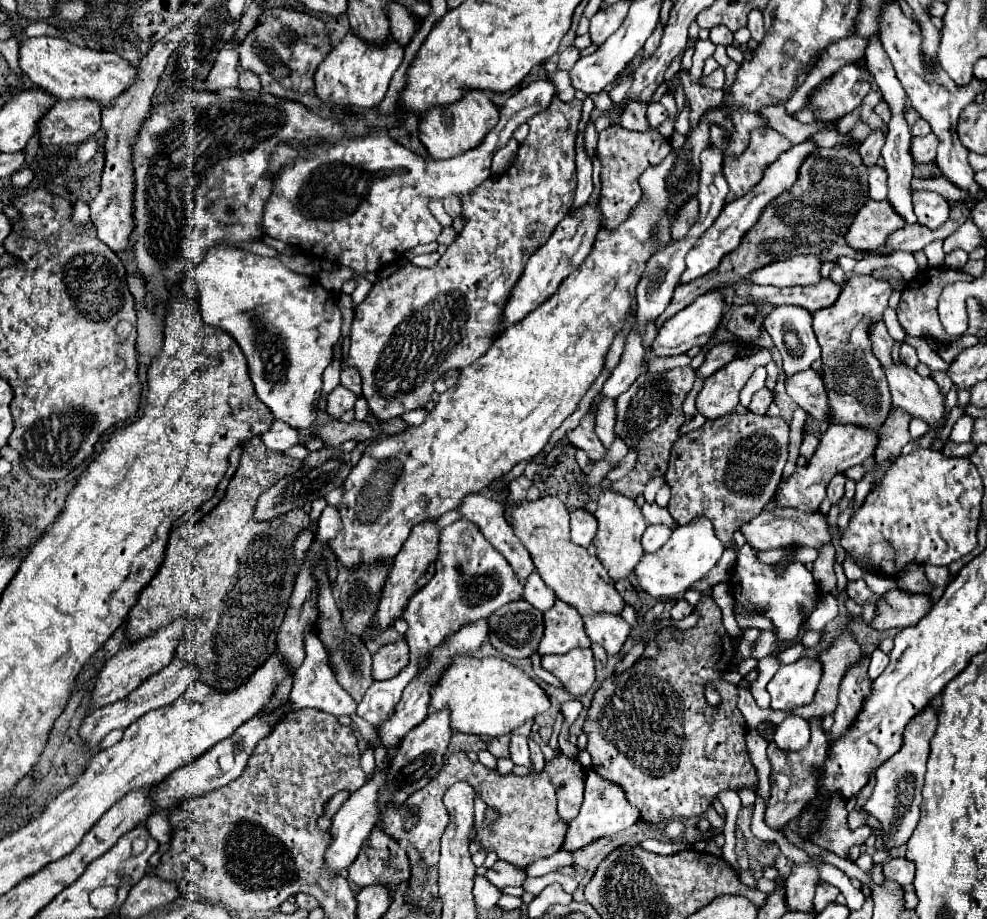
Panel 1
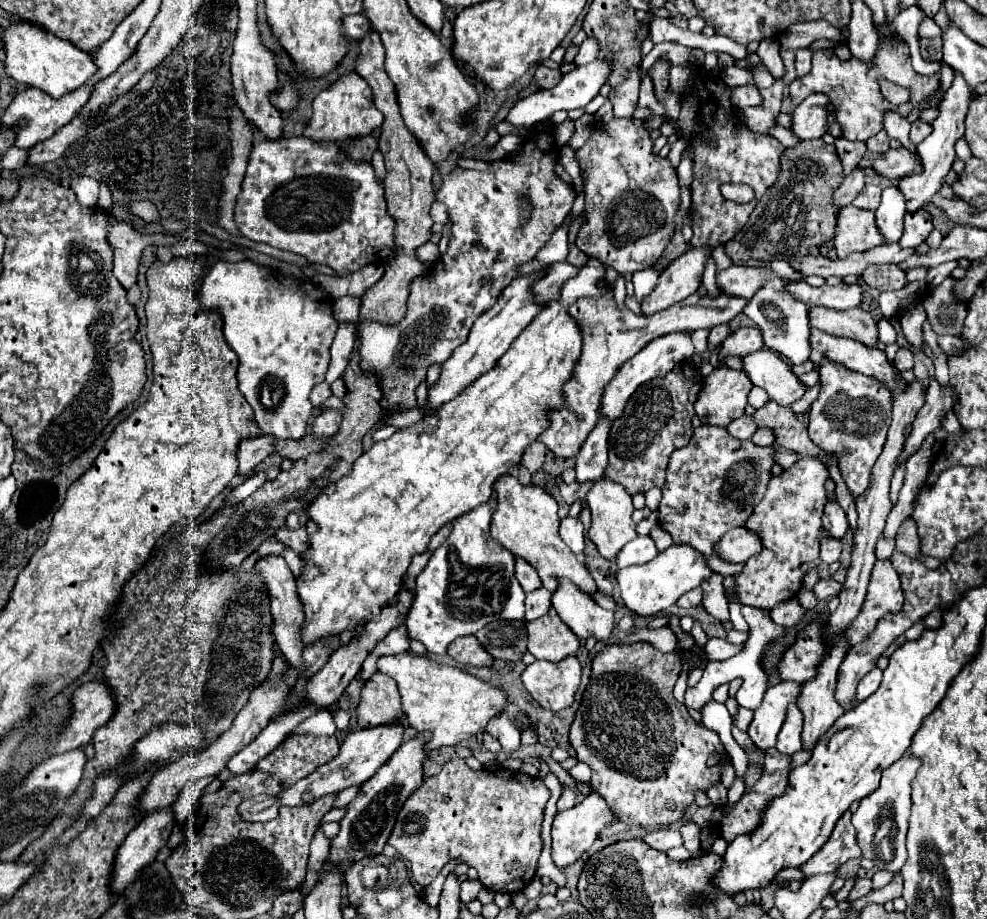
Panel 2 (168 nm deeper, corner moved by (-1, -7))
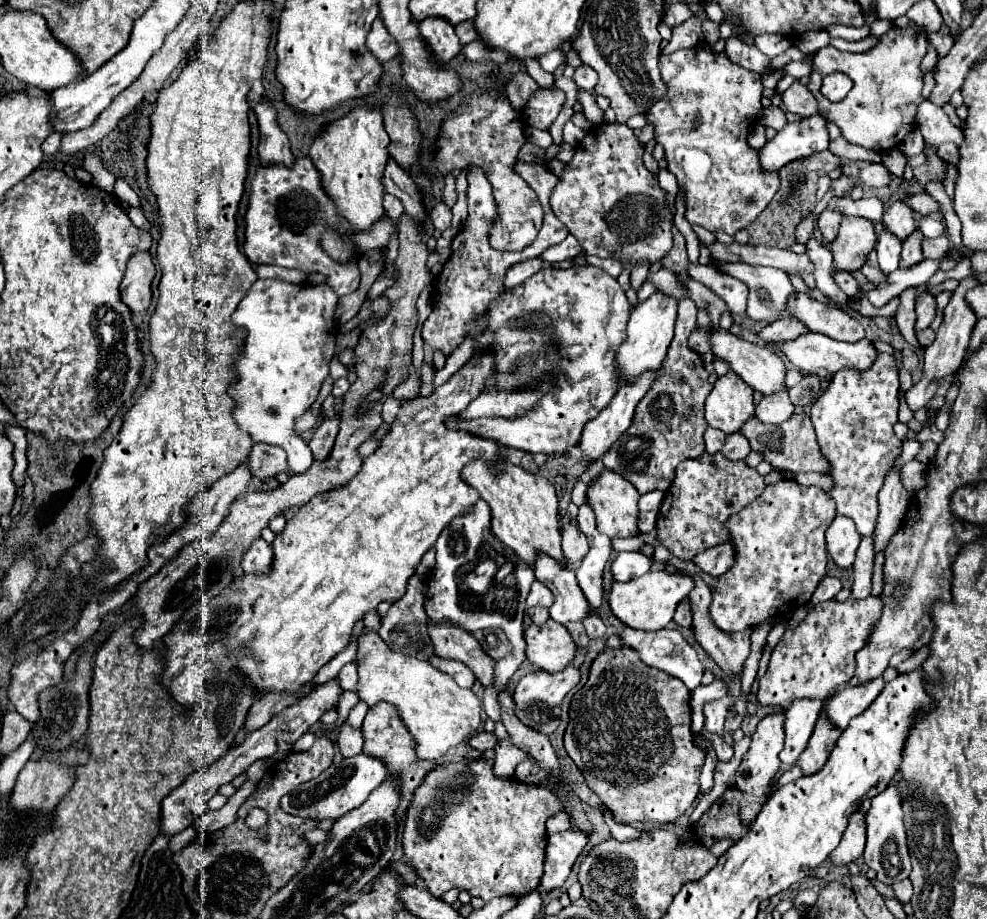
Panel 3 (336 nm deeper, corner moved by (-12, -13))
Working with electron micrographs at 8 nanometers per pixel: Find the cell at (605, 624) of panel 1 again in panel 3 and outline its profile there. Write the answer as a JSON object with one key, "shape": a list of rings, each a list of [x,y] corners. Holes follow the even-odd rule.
{"shape":[[[539,552],[533,564],[533,572],[535,580],[545,584],[555,596],[555,602],[549,610],[553,620],[567,624],[567,622],[581,622],[585,616],[589,616],[591,608],[585,602],[581,588],[577,586],[575,570],[561,566],[557,564],[557,560]]]}

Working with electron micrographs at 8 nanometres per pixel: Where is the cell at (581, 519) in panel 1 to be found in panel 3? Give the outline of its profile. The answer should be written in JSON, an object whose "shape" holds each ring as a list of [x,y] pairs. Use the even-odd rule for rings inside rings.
{"shape":[[[563,524],[561,526],[561,550],[563,550],[563,560],[567,566],[581,562],[585,558],[585,550],[589,548],[585,534],[575,524]]]}

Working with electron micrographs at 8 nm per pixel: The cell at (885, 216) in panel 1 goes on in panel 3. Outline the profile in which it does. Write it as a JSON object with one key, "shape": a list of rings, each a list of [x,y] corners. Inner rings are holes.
{"shape":[[[843,216],[839,234],[829,248],[833,254],[833,268],[845,272],[859,270],[873,250],[875,238],[873,222],[859,216]]]}

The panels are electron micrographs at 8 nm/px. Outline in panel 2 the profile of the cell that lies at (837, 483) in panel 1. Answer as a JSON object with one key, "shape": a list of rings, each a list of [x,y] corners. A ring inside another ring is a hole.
{"shape":[[[832,500],[826,504],[824,508],[824,518],[822,518],[822,524],[824,528],[834,536],[834,538],[842,538],[848,530],[848,520],[846,520],[846,514],[842,510],[842,506]]]}

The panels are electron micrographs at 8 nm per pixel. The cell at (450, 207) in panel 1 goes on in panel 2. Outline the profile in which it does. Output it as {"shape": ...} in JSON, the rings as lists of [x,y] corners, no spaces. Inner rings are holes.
{"shape":[[[436,200],[432,204],[432,208],[430,208],[430,216],[432,216],[432,220],[436,224],[446,224],[448,222],[448,208],[446,208],[446,204],[442,204],[440,200]]]}

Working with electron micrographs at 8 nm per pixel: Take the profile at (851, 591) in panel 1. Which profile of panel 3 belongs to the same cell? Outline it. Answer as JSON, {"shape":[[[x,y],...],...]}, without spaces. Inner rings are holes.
{"shape":[[[823,576],[821,582],[819,582],[819,586],[817,586],[817,590],[815,590],[813,596],[811,596],[811,606],[813,606],[813,604],[819,604],[819,602],[825,602],[825,600],[831,600],[839,590],[841,590],[839,578]]]}

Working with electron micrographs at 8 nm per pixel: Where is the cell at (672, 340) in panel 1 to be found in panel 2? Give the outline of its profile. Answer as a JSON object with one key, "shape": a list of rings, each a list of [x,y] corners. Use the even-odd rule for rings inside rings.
{"shape":[[[688,330],[672,332],[672,334],[666,334],[666,336],[658,338],[658,340],[652,340],[650,344],[646,344],[646,348],[642,348],[626,364],[620,366],[620,370],[616,372],[610,386],[606,386],[606,396],[602,398],[602,414],[608,416],[610,420],[616,420],[624,412],[626,400],[632,396],[632,392],[640,384],[644,384],[644,382],[648,382],[652,378],[658,378],[658,376],[666,376],[676,364],[684,362],[690,356],[692,356],[692,336],[690,336]]]}

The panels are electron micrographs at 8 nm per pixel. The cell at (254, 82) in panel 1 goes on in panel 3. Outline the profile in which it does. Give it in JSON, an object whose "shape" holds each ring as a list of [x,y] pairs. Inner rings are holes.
{"shape":[[[261,100],[261,102],[253,104],[253,112],[257,114],[259,132],[261,132],[261,142],[259,142],[261,164],[263,166],[283,164],[283,166],[291,168],[293,162],[295,162],[295,156],[289,150],[287,136],[277,126],[277,114],[275,114],[271,102]]]}

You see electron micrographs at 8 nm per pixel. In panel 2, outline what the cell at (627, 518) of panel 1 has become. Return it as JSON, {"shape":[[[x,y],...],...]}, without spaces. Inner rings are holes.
{"shape":[[[600,480],[588,492],[586,502],[592,512],[592,528],[588,532],[590,540],[596,544],[600,556],[604,556],[606,560],[616,560],[616,556],[624,548],[624,544],[628,544],[630,540],[634,540],[638,536],[636,524],[632,522],[632,512],[634,512],[632,496],[624,490],[622,484],[612,482],[612,480]]]}

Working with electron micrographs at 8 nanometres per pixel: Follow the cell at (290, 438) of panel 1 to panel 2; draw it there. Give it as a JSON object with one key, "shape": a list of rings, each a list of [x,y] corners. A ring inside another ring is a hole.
{"shape":[[[262,434],[252,440],[242,440],[238,450],[238,462],[240,462],[238,472],[242,476],[250,474],[260,462],[264,462],[274,452],[274,444],[276,444],[276,438],[268,434]]]}

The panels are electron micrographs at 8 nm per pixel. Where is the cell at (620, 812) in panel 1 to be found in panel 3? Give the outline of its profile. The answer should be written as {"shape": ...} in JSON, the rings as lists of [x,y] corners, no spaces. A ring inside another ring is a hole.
{"shape":[[[567,830],[551,834],[547,838],[545,872],[539,882],[539,892],[551,892],[567,880],[571,866],[585,848],[585,844],[587,844],[587,834],[581,830]]]}

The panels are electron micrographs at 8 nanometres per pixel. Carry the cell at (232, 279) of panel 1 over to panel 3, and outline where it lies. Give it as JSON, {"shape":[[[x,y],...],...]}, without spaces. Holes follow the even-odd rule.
{"shape":[[[257,280],[249,292],[239,302],[237,310],[233,312],[233,322],[245,326],[247,336],[243,342],[241,354],[233,360],[231,368],[235,372],[233,382],[229,384],[229,396],[235,400],[233,418],[239,430],[247,432],[253,442],[271,442],[279,444],[287,454],[289,474],[301,474],[313,464],[313,454],[309,454],[307,442],[303,442],[295,430],[295,418],[301,416],[305,410],[311,408],[315,402],[321,382],[329,374],[329,362],[335,352],[335,324],[333,314],[337,306],[337,296],[325,284],[289,284],[285,280]]]}

